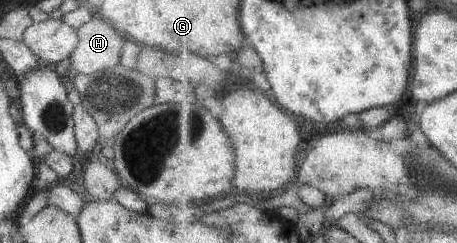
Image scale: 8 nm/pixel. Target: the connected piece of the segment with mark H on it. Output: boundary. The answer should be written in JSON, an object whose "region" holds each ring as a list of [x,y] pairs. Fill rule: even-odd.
{"region":[[[92,17],[76,29],[77,44],[68,54],[64,65],[70,66],[78,74],[89,74],[98,71],[108,70],[119,63],[120,50],[123,37],[116,31],[110,22],[104,21],[101,17]]]}

